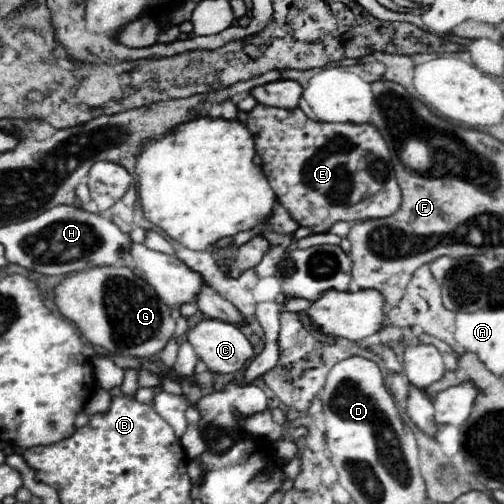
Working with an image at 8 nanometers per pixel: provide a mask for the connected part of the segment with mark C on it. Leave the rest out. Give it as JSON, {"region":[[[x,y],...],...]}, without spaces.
{"region":[[[200,320],[188,330],[188,342],[214,374],[234,374],[254,358],[250,340],[234,324],[222,320]]]}

